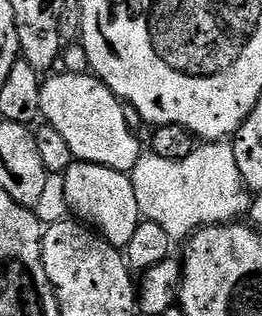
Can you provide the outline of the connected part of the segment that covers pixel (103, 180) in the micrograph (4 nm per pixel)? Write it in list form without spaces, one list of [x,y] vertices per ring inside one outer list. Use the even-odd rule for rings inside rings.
[[[76,161],[61,176],[62,195],[66,198],[66,207],[71,211],[73,218],[77,222],[87,226],[92,231],[97,231],[104,241],[108,241],[112,246],[124,249],[128,241],[132,241],[139,223],[143,222],[140,213],[140,205],[136,205],[136,189],[132,189],[132,181],[129,174],[116,169],[108,169],[104,165],[95,163],[84,163]]]

